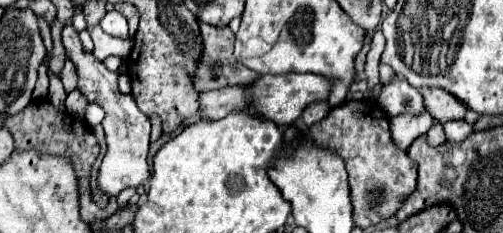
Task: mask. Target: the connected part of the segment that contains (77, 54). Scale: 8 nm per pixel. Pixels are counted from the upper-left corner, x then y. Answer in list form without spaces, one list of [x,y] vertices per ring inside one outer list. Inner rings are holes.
[[[72,25],[62,27],[62,45],[66,51],[66,59],[70,59],[76,67],[78,91],[88,101],[102,105],[106,111],[102,125],[106,131],[108,151],[106,151],[106,157],[102,159],[100,173],[98,173],[98,183],[100,183],[102,191],[108,195],[118,195],[126,187],[142,185],[150,177],[148,163],[146,163],[148,143],[150,143],[150,119],[138,109],[136,101],[130,95],[122,95],[118,91],[118,73],[108,71],[106,65],[102,61],[98,61],[92,53],[84,53],[82,43],[78,39],[78,33]]]

